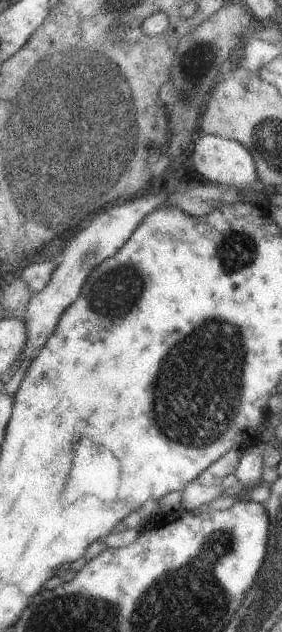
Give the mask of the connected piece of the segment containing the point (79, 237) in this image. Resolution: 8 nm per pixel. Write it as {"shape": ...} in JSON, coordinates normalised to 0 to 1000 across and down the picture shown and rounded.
{"shape":[[[574,304],[489,310],[468,320],[429,321],[426,326],[383,328],[348,340],[319,343],[319,353],[284,364],[248,386],[220,399],[220,411],[177,437],[170,448],[135,464],[113,465],[74,498],[89,511],[92,543],[85,555],[57,570],[67,579],[85,566],[113,570],[156,541],[184,530],[220,494],[280,468],[284,459],[309,443],[309,435],[362,411],[387,408],[454,378],[475,361],[567,323],[592,310]]]}

